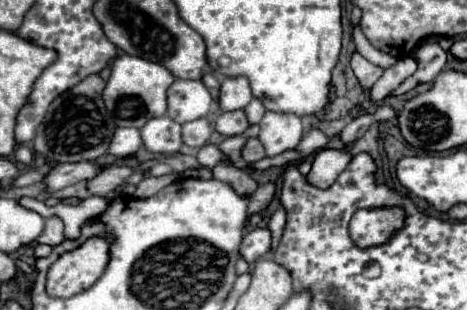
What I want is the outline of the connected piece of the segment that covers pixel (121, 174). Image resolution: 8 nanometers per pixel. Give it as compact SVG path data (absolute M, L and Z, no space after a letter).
M117 164L105 166L95 178L87 180L87 190L91 194L97 194L97 196L109 196L109 198L113 198L115 186L119 186L129 174L131 174L129 166L117 166Z

